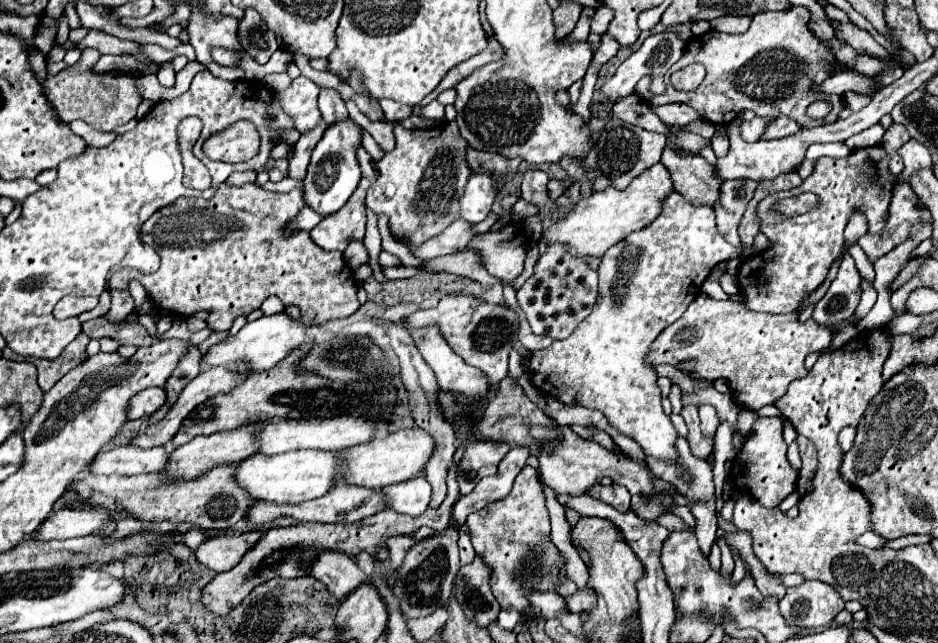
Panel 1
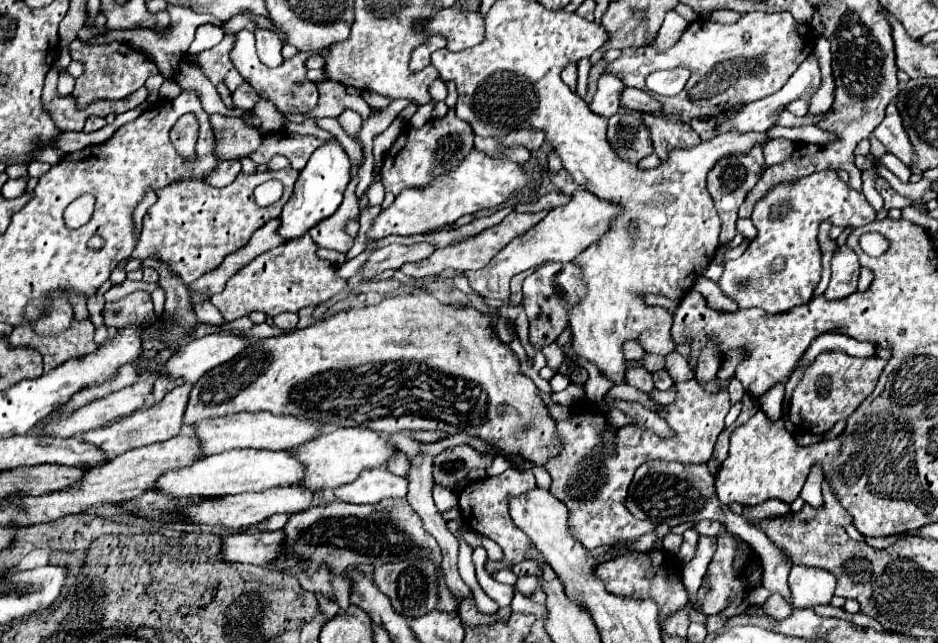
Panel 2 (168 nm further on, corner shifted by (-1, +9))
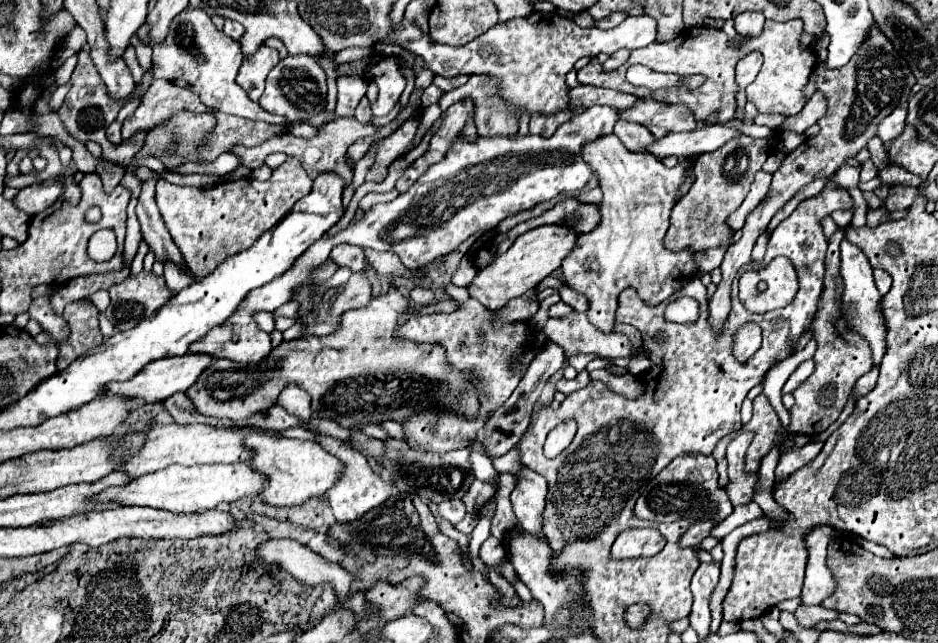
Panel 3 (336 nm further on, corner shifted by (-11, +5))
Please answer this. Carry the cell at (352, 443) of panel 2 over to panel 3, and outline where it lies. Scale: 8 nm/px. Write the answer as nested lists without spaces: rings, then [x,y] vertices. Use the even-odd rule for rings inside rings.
[[[254,431],[246,435],[244,447],[252,451],[252,457],[248,465],[252,469],[262,471],[262,475],[268,479],[266,487],[260,491],[260,499],[272,507],[290,507],[300,505],[312,497],[322,497],[328,487],[332,487],[342,471],[342,463],[326,453],[320,445],[314,441],[300,441],[300,439],[284,439],[268,435],[266,431]]]

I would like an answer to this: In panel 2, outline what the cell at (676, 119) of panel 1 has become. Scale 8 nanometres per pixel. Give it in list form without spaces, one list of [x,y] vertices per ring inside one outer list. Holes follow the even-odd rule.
[[[626,87],[622,91],[622,103],[620,107],[628,113],[632,111],[644,111],[644,113],[658,113],[662,109],[662,103],[656,101],[654,97],[650,97],[646,91],[640,91],[640,89],[630,89]]]

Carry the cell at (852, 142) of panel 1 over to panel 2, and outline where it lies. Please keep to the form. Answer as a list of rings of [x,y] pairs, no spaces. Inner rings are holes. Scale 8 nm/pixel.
[[[804,125],[804,127],[774,127],[768,131],[770,139],[776,139],[776,137],[784,137],[784,139],[790,139],[790,141],[804,141],[804,143],[830,143],[830,141],[836,141],[836,135],[830,133],[830,131],[822,131],[820,127],[814,127],[814,125]]]

